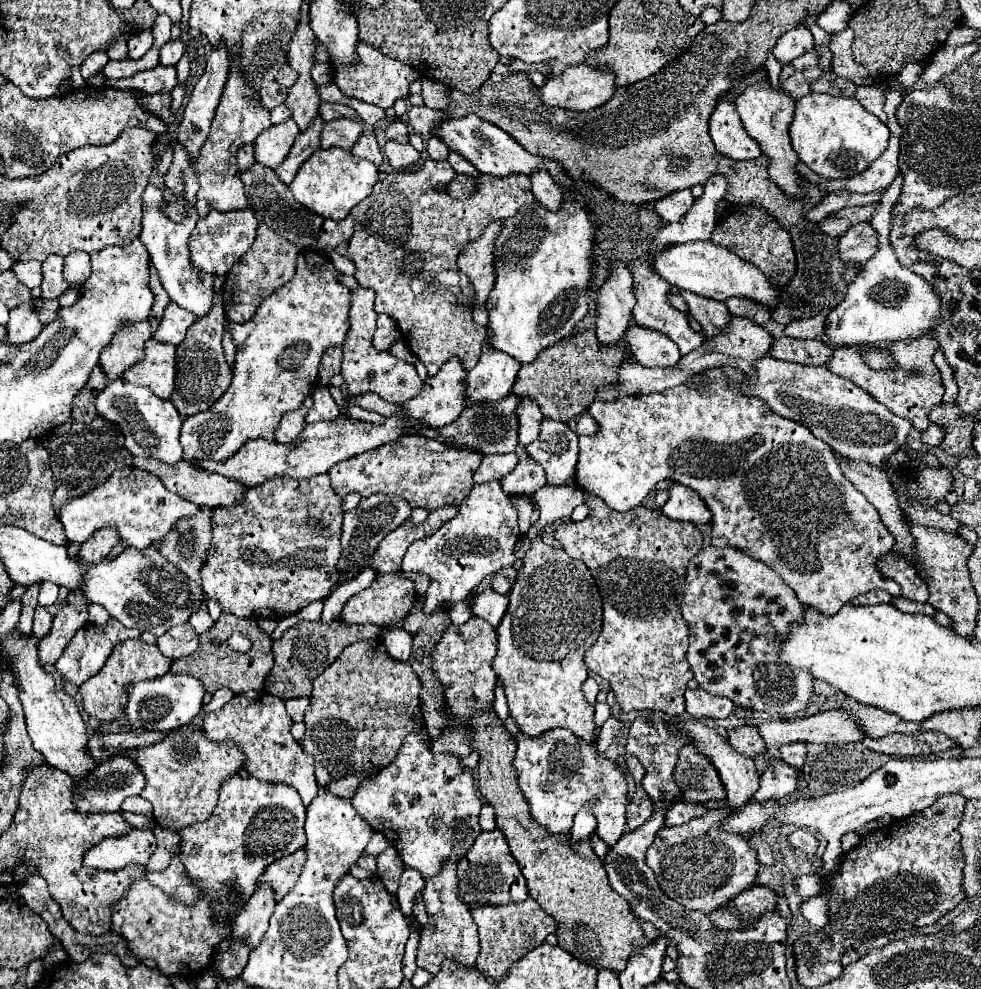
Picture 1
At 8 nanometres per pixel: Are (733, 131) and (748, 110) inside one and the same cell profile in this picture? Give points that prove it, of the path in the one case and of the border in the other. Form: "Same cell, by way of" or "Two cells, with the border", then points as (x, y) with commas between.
Two cells, with the border (733, 102), (736, 111), (740, 116), (742, 125), (746, 130), (746, 133), (752, 139), (754, 139), (756, 143), (758, 143), (763, 154)

